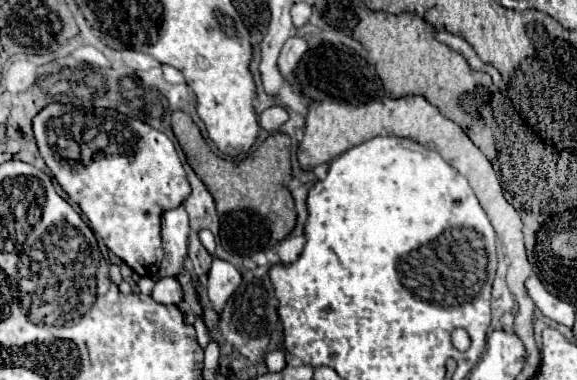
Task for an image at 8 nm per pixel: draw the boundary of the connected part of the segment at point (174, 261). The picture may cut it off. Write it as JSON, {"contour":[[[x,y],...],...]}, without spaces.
{"contour":[[[183,204],[163,212],[161,238],[165,258],[157,274],[151,277],[154,282],[165,276],[177,276],[181,272],[183,258],[187,256],[187,236],[189,236],[189,218]]]}

